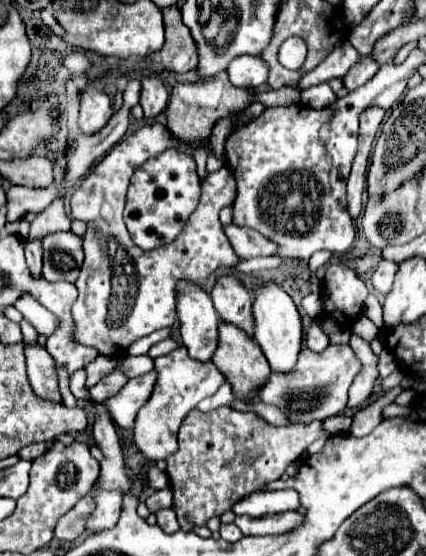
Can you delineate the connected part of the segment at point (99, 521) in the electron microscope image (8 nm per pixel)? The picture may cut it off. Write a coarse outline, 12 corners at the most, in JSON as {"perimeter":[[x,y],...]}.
{"perimeter":[[98,491],[96,509],[86,521],[88,533],[116,527],[120,491]]}

